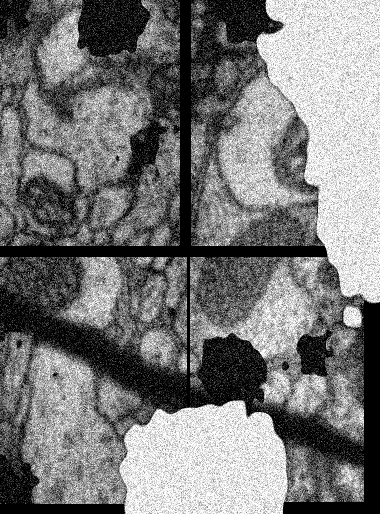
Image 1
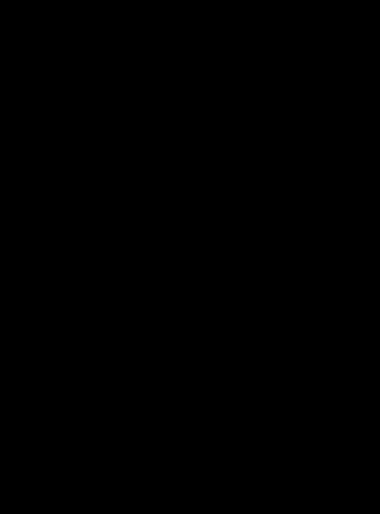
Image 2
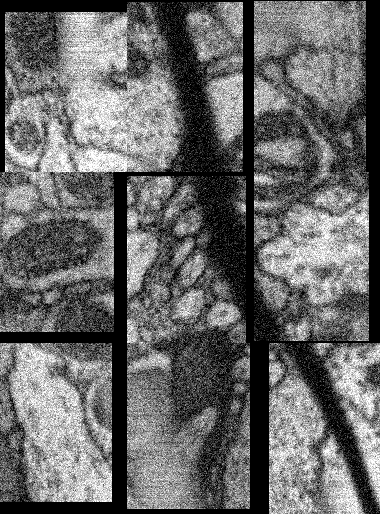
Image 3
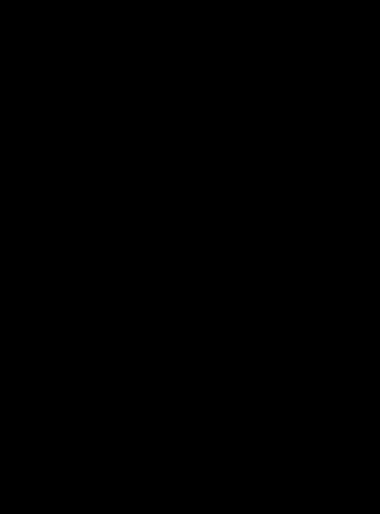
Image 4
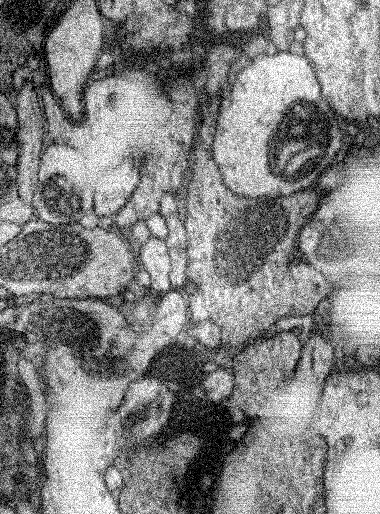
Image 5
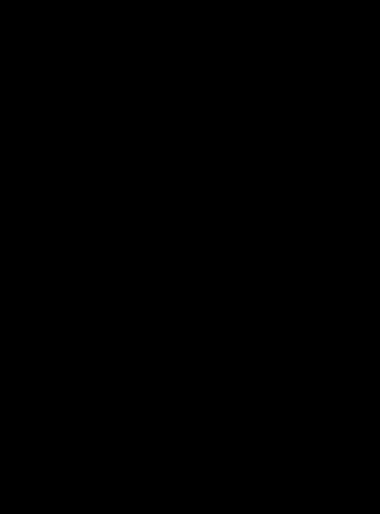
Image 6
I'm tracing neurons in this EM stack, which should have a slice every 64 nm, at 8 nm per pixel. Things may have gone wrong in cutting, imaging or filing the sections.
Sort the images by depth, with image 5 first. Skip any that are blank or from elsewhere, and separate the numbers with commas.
5, 1, 3

